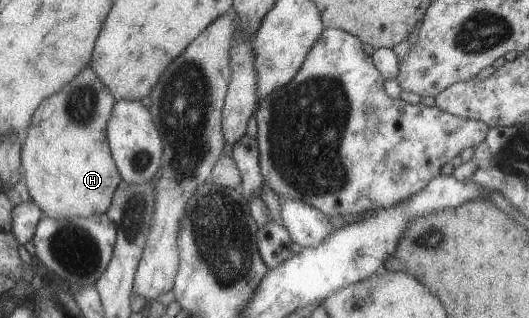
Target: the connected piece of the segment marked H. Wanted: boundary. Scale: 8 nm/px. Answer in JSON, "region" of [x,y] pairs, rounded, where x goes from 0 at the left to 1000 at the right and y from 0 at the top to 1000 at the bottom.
{"region":[[[168,208],[115,277],[113,289],[93,302],[91,314],[83,311],[68,343],[40,465],[40,528],[59,629],[72,645],[83,679],[100,689],[172,682],[198,670],[212,642],[217,597],[233,569],[200,421],[217,318],[212,289]]]}

